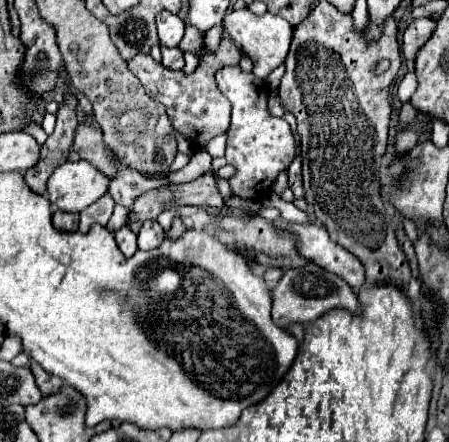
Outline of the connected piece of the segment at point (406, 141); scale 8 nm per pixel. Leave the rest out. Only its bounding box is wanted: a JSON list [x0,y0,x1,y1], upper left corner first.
[396,127,418,153]

